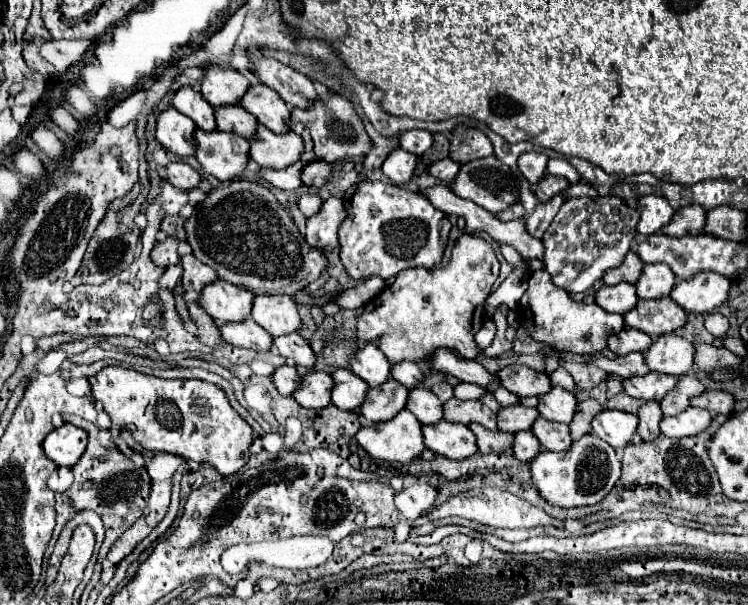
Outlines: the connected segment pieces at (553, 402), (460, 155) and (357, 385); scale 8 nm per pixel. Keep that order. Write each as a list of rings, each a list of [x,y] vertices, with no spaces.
[[[552,386],[548,394],[540,396],[538,410],[546,420],[568,424],[572,422],[572,414],[576,414],[576,398],[572,392],[566,392],[560,386]]]
[[[456,126],[450,138],[450,158],[458,164],[492,156],[494,148],[486,134],[476,128]]]
[[[336,370],[332,374],[334,388],[332,388],[332,404],[340,410],[354,412],[364,402],[364,394],[368,392],[368,384],[362,378],[356,378],[350,370]]]

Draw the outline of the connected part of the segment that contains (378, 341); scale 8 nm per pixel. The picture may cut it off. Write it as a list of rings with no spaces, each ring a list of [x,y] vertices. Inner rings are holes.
[[[462,234],[452,250],[448,266],[402,270],[394,284],[366,302],[356,324],[356,338],[374,342],[390,364],[404,360],[422,362],[428,350],[438,350],[442,346],[460,352],[464,358],[476,360],[482,348],[474,342],[474,322],[486,320],[484,298],[488,298],[498,278],[498,268],[496,254],[484,238]]]

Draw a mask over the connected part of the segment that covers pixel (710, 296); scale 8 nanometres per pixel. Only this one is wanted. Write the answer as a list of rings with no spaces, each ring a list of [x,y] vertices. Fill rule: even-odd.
[[[700,272],[690,280],[682,280],[672,290],[672,300],[686,312],[712,314],[728,302],[732,282],[714,272]]]

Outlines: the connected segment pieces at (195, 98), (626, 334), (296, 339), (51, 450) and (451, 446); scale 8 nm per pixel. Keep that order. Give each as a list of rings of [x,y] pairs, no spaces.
[[[184,86],[176,92],[174,100],[172,100],[172,106],[182,112],[184,116],[192,118],[194,124],[200,128],[200,130],[216,130],[216,122],[214,122],[214,108],[204,100],[204,96],[190,88],[190,86]]]
[[[624,328],[620,334],[608,338],[608,348],[612,348],[616,356],[628,356],[630,352],[644,352],[648,350],[648,346],[652,346],[652,338],[632,328]]]
[[[286,334],[282,338],[274,338],[274,348],[294,366],[302,366],[312,370],[316,364],[316,354],[310,344],[300,334]]]
[[[62,424],[46,436],[42,448],[52,462],[56,462],[58,466],[72,468],[84,454],[86,444],[88,434],[82,428],[76,428],[74,424]]]
[[[440,420],[438,424],[424,426],[422,432],[424,432],[426,448],[444,458],[460,460],[460,458],[470,458],[472,454],[478,452],[476,436],[464,424],[452,424]]]

